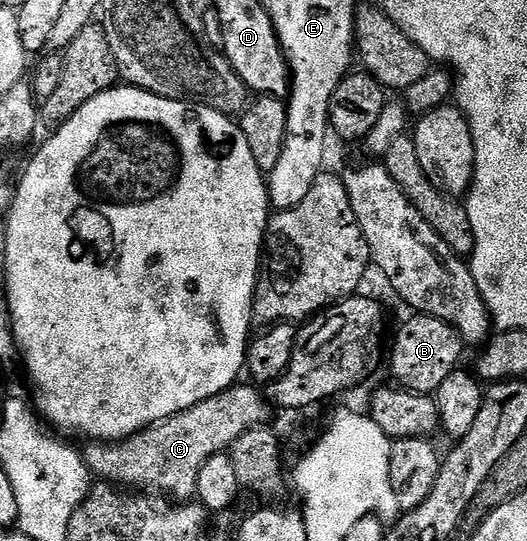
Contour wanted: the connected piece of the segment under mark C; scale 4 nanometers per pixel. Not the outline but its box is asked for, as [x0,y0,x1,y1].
[83,383,269,499]

